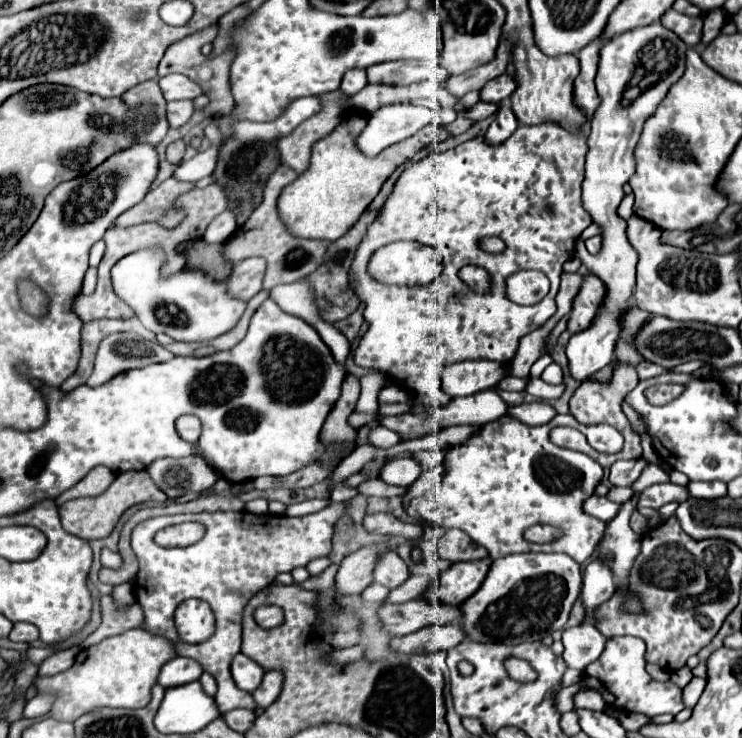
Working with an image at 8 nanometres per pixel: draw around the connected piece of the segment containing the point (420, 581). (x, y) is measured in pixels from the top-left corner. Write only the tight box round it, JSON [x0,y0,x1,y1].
[386,575,432,603]

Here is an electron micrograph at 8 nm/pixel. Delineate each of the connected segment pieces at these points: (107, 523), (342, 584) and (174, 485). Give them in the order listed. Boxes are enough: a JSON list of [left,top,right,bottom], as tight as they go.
[[60,471,166,539],[334,545,382,595],[148,457,216,499]]

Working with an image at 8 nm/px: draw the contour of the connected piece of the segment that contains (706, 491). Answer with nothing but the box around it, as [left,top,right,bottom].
[688,481,726,499]

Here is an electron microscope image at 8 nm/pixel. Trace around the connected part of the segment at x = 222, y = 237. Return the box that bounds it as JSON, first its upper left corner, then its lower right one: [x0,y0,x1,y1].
[204,211,236,243]

